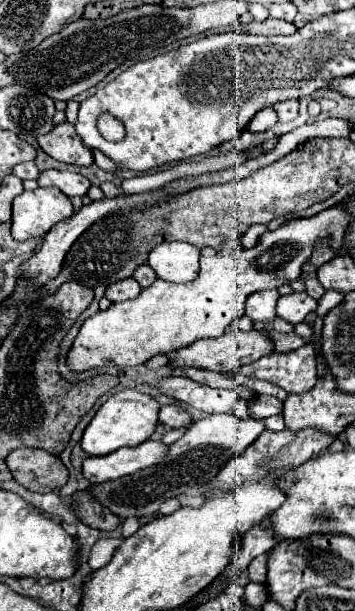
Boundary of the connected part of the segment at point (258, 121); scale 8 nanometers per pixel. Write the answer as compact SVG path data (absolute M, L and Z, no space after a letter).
M265 107L265 109L261 109L253 119L251 119L251 123L249 123L249 131L267 131L267 129L271 129L273 125L277 123L277 113L275 113L275 109L273 107Z

